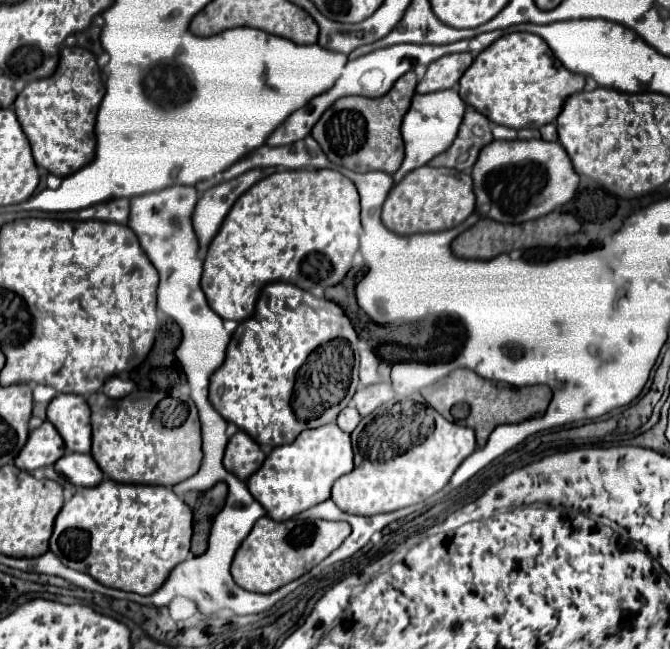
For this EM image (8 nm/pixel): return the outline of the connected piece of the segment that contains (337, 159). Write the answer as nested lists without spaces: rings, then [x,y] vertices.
[[[415,71],[405,73],[389,93],[377,99],[369,97],[343,97],[337,99],[317,121],[311,135],[317,139],[327,159],[333,165],[341,165],[353,171],[385,171],[393,175],[405,155],[401,139],[401,121],[411,105],[411,97],[417,87]]]

